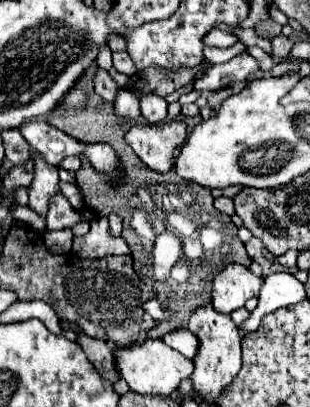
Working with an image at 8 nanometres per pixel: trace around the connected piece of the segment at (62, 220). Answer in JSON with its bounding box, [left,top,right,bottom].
[45,193,81,231]

